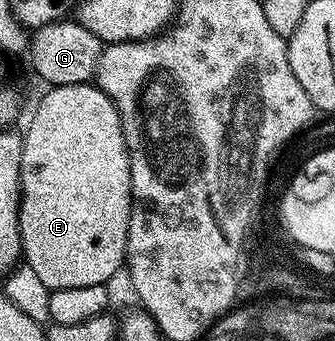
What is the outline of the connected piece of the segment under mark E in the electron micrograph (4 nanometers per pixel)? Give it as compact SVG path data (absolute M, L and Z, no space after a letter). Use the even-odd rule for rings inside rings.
M90 82L90 83L88 83L88 84L72 84L72 85L71 85L71 86L53 86L53 87L50 87L50 88L49 88L49 89L48 89L48 91L49 91L49 93L47 93L47 94L46 94L46 96L45 96L45 97L43 97L43 98L42 98L42 100L41 100L41 101L39 101L39 102L38 102L38 104L37 104L37 109L35 109L35 110L34 110L34 112L33 112L33 117L31 117L31 118L30 118L30 120L29 120L29 125L27 125L27 126L26 126L26 128L23 128L23 135L22 135L22 138L21 138L21 209L20 209L20 210L19 210L19 234L20 234L20 235L21 235L21 255L22 255L22 257L23 257L23 260L24 260L24 263L25 263L25 264L26 264L26 265L27 265L27 266L28 266L28 267L29 267L29 268L30 268L30 269L31 269L31 270L35 270L35 275L37 275L37 276L38 276L38 277L39 277L39 279L40 279L40 280L42 280L42 281L43 281L43 286L47 286L47 287L48 287L48 288L49 288L49 289L51 289L51 290L52 290L52 289L54 289L54 288L70 288L70 287L71 287L71 286L99 286L99 285L100 285L100 284L104 284L104 285L108 285L108 284L109 284L109 283L110 283L110 281L109 281L109 279L111 279L111 278L112 278L112 276L113 276L113 275L115 275L115 274L116 274L116 272L117 272L117 271L119 271L119 270L120 270L120 271L122 271L122 268L123 268L123 265L124 265L124 263L125 263L125 251L126 251L126 250L127 250L127 226L128 226L128 225L129 225L129 223L130 223L130 222L131 222L131 162L130 162L130 161L129 161L129 151L128 151L128 150L127 150L127 142L126 142L126 141L125 141L125 139L124 139L124 138L123 138L123 126L122 126L122 125L121 125L121 119L120 119L120 118L119 118L119 110L115 110L115 102L111 102L111 98L107 98L107 94L103 94L103 90L102 90L102 89L101 89L101 88L98 88L98 87L97 87L97 85L96 85L96 83L93 83L93 82Z

